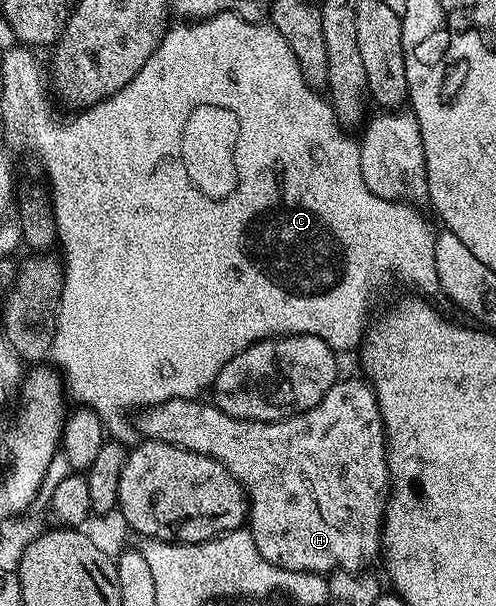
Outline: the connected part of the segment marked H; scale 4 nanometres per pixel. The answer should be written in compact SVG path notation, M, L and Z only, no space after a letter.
M338 379L336 384L327 390L327 394L314 408L306 412L300 412L297 416L288 416L285 420L240 420L223 410L219 410L216 404L206 402L200 404L200 399L192 400L168 400L162 404L146 407L140 413L137 420L137 428L142 432L145 440L161 440L164 444L174 444L176 448L186 448L192 452L198 452L204 456L215 458L230 473L247 493L250 503L247 513L247 527L255 538L255 546L259 546L259 554L267 558L280 568L295 570L296 572L332 573L334 570L365 570L373 559L380 557L383 552L383 525L385 522L385 507L389 501L389 454L387 451L387 437L385 427L379 414L377 399L373 393L372 384L361 380Z

